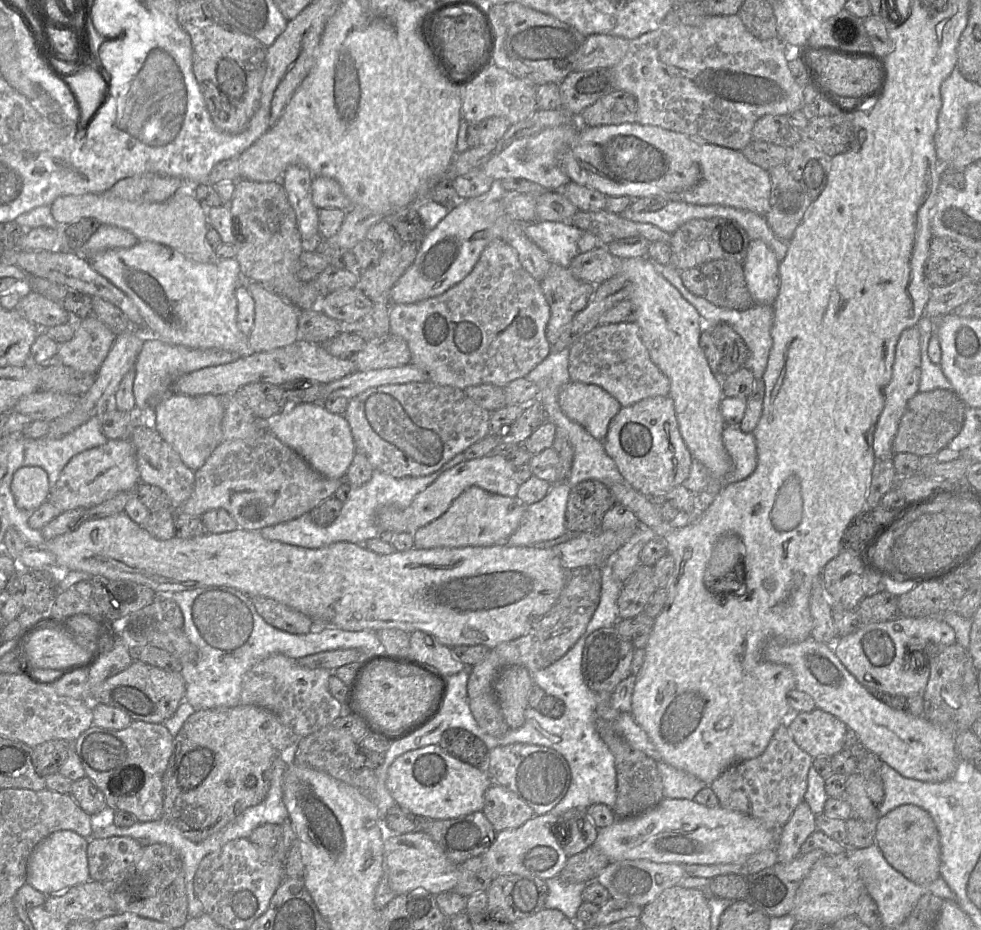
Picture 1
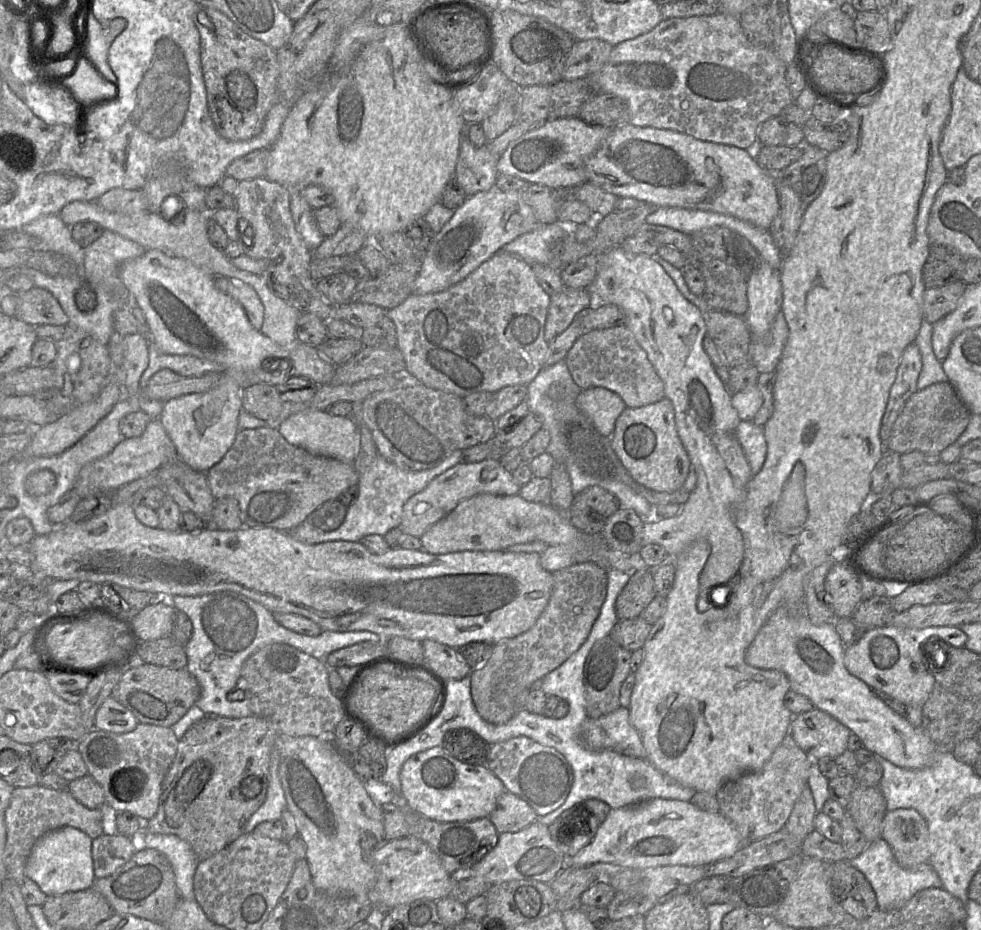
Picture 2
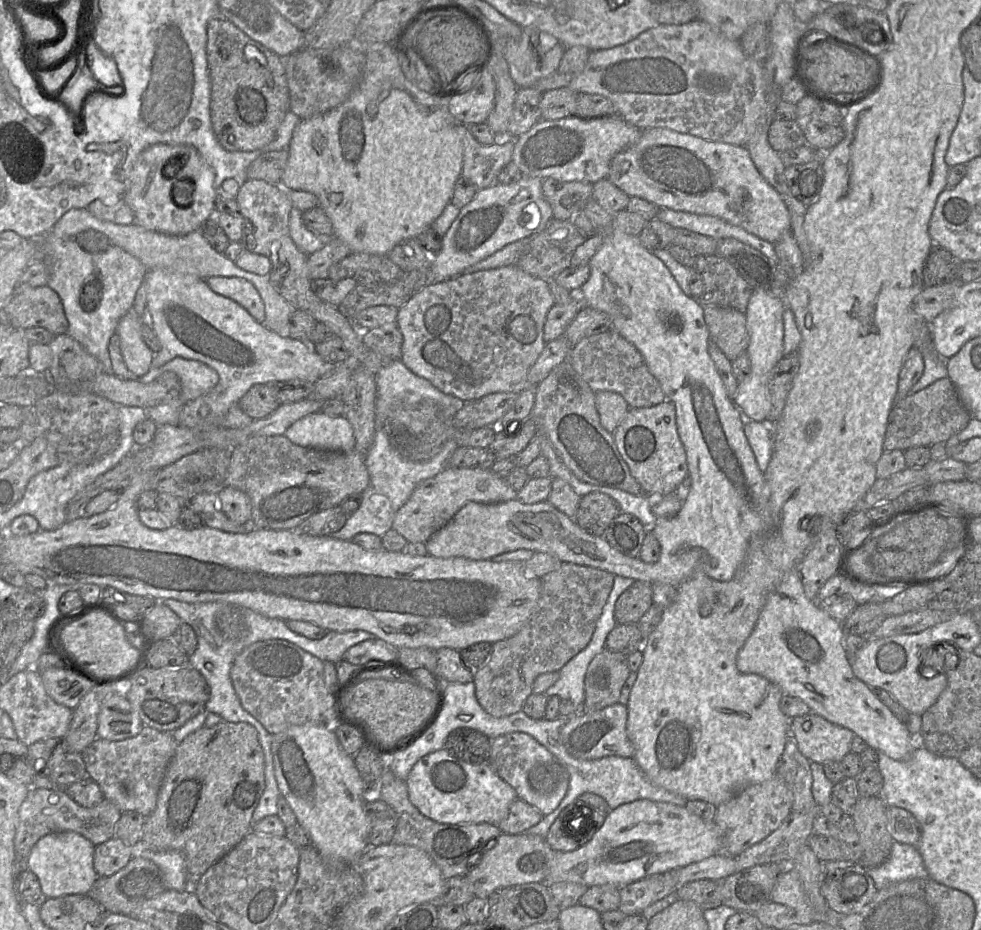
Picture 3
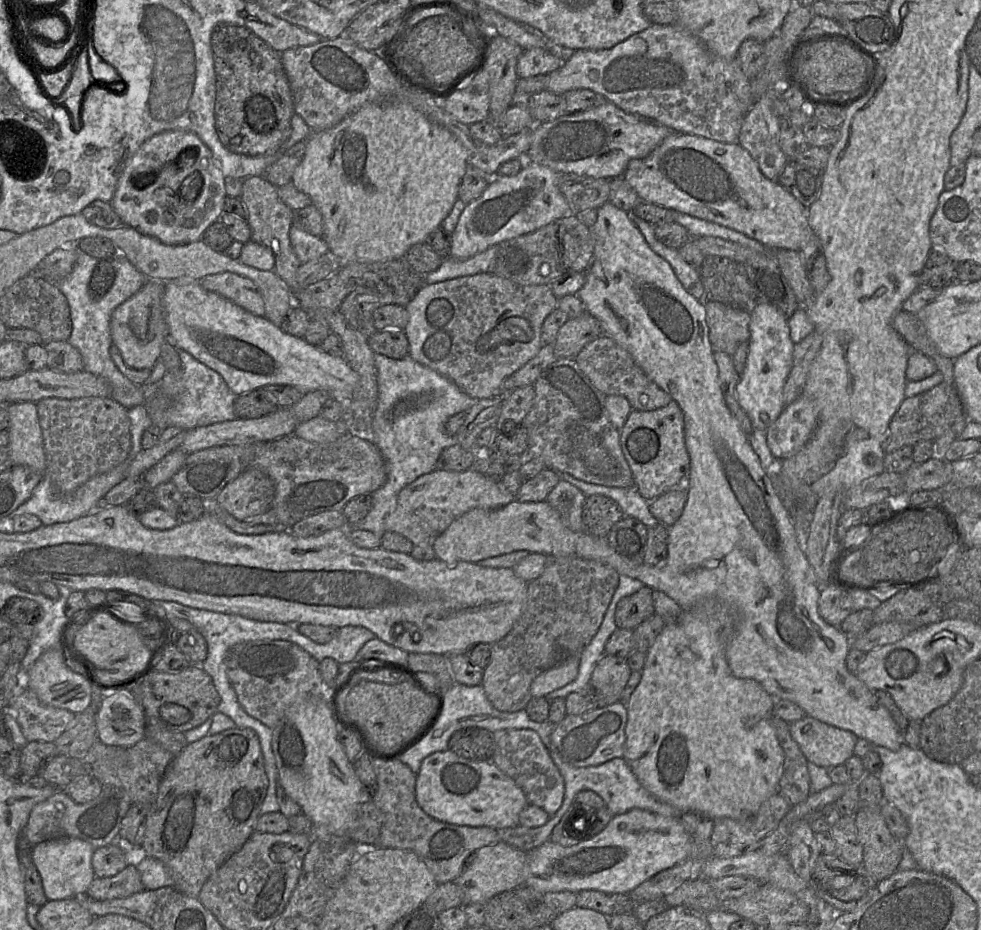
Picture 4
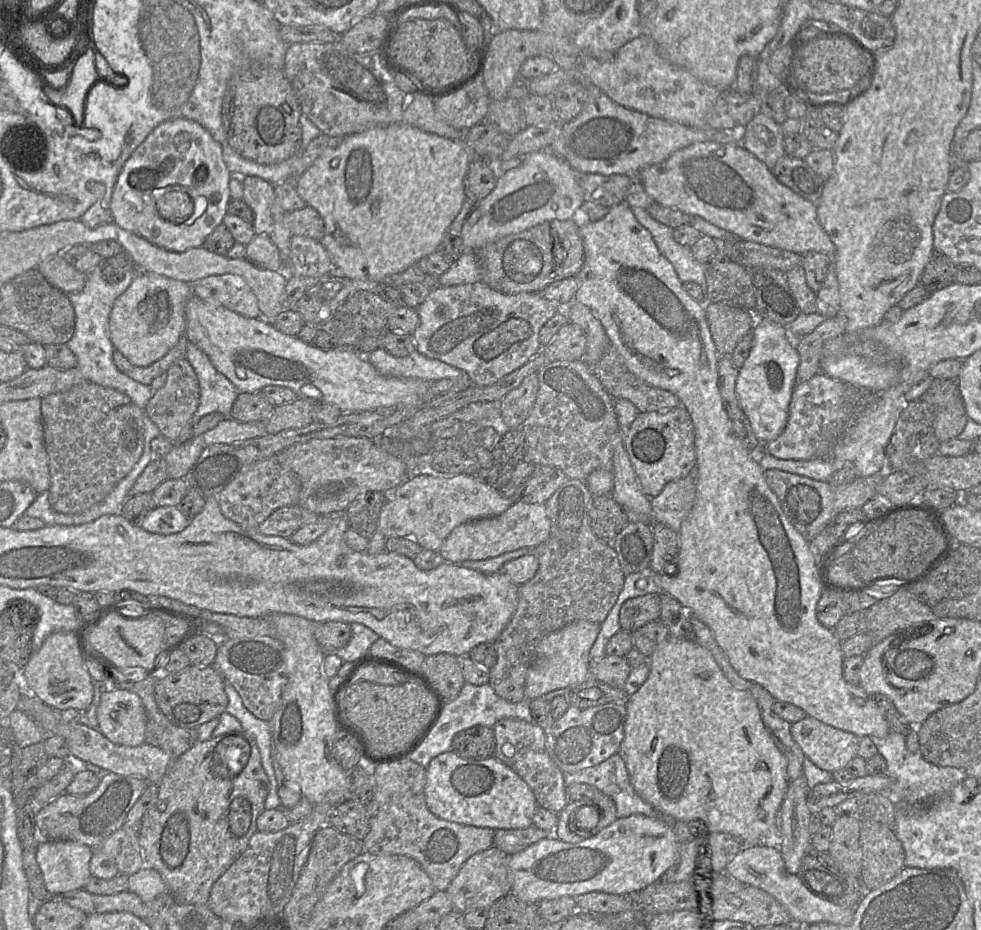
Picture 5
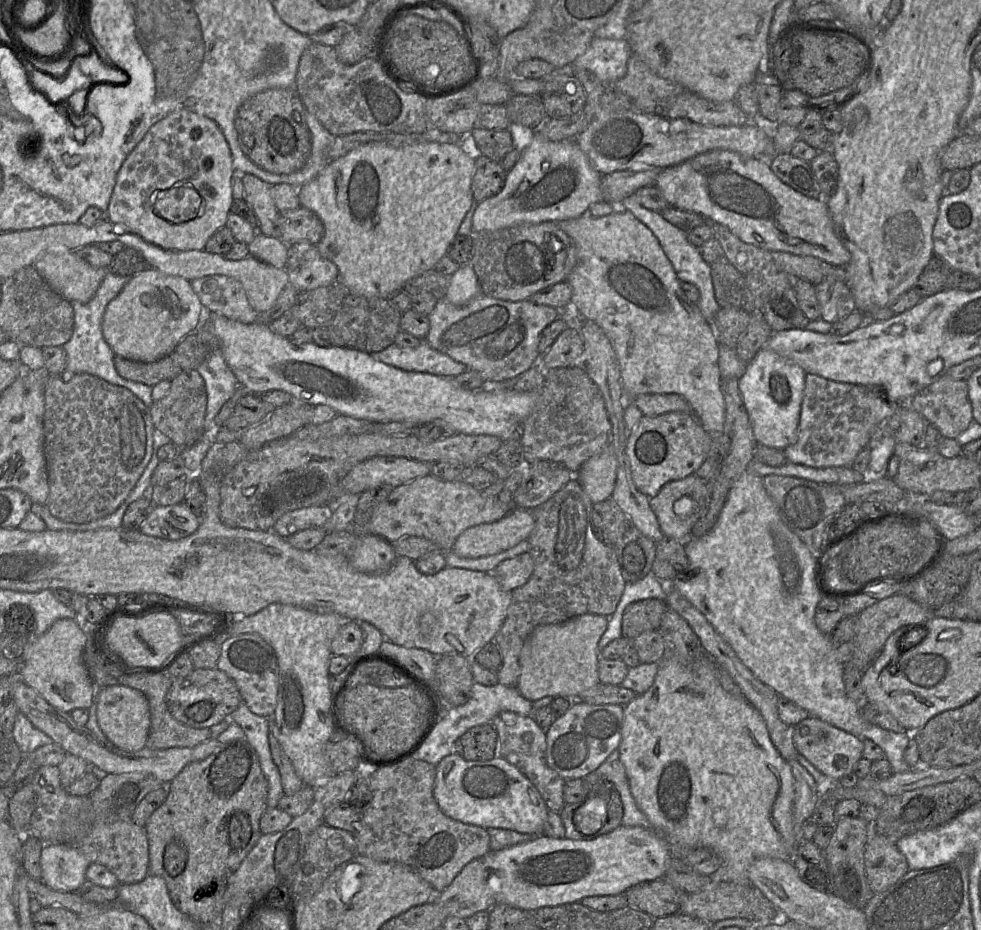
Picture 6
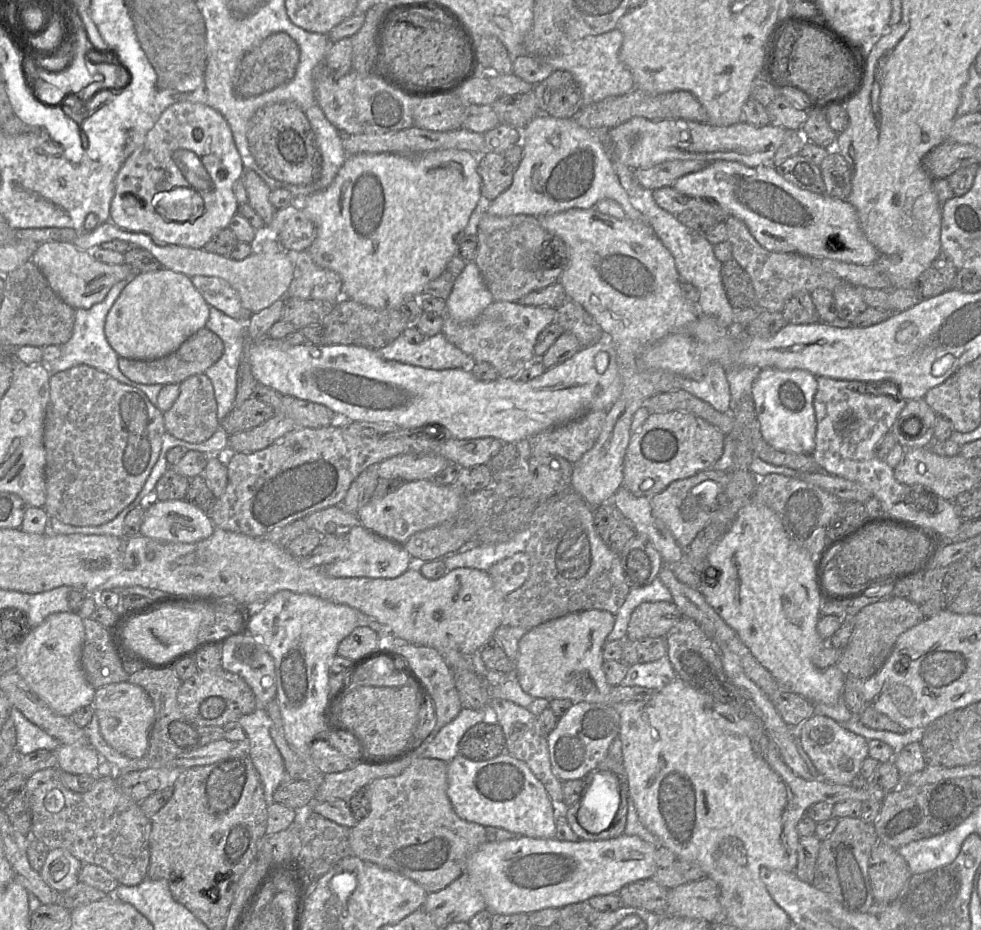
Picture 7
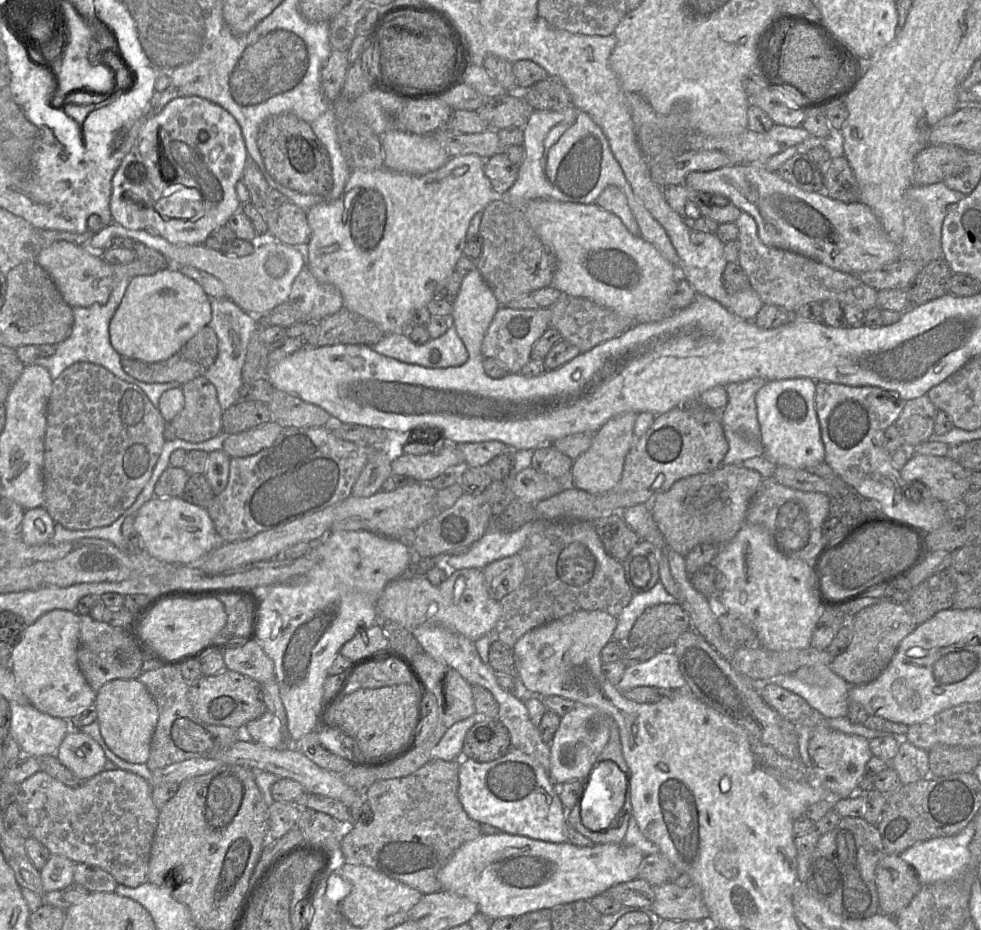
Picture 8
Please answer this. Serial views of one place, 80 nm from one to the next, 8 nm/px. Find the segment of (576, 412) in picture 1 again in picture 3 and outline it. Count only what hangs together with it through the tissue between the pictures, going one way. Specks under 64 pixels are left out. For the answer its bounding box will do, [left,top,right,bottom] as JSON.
[595,391,631,434]

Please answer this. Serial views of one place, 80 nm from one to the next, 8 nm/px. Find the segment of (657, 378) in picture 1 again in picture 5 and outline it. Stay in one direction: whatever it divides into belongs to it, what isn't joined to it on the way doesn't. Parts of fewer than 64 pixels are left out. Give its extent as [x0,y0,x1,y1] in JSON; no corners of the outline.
[590,344,681,413]

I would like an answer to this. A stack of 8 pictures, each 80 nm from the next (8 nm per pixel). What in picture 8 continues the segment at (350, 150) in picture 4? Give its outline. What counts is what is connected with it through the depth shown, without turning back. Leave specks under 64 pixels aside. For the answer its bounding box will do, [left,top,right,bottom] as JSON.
[304,154,497,334]

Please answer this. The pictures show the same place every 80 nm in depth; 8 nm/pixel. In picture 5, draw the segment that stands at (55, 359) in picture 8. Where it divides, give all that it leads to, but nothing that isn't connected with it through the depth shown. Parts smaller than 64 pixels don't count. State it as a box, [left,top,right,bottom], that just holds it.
[66,265,153,409]

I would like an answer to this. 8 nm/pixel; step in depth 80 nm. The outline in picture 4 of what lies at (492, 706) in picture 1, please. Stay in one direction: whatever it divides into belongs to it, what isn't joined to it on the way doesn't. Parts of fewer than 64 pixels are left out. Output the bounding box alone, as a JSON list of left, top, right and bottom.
[481,556,619,713]

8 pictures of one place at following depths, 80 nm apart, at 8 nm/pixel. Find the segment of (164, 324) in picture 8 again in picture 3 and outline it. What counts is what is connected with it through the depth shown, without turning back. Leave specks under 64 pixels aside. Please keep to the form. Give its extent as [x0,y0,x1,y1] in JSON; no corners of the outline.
[115,308,154,378]

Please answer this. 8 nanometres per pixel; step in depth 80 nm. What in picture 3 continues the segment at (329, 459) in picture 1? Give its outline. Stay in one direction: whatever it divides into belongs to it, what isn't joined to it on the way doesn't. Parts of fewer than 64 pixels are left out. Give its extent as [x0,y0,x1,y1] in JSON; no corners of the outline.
[285,414,356,452]

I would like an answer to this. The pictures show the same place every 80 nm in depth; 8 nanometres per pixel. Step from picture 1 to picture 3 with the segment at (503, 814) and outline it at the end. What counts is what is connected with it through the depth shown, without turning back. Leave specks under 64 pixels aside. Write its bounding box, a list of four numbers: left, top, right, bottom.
[497,798,544,834]

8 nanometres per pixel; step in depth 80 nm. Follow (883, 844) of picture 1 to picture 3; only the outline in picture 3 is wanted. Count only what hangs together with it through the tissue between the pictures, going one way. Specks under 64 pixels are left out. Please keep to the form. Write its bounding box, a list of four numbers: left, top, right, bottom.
[887,806,921,846]

